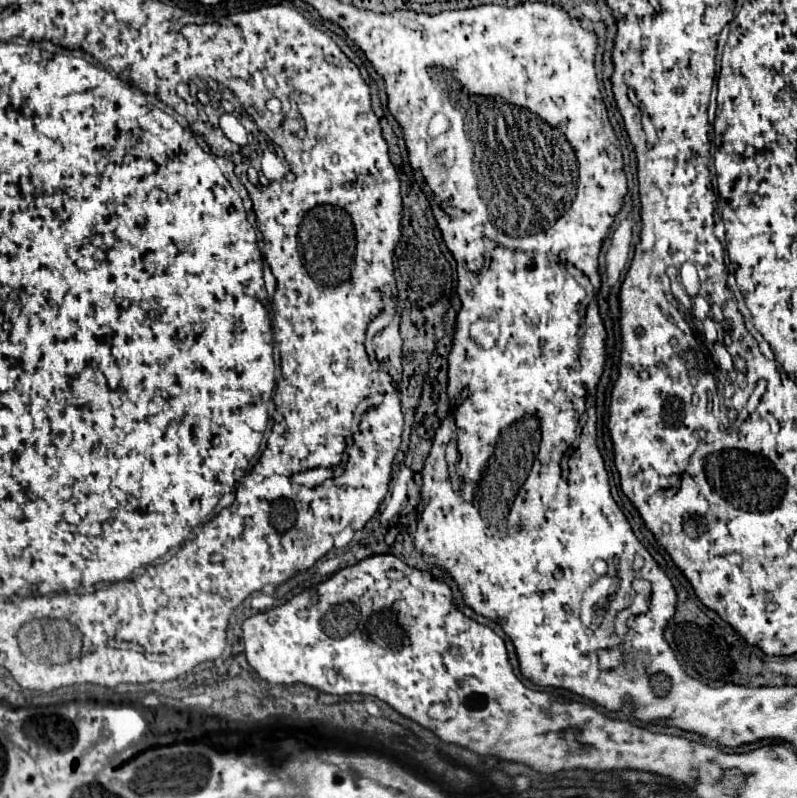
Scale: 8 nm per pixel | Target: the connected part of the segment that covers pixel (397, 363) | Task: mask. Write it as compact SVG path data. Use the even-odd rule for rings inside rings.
M399 314L393 316L391 324L381 330L379 334L373 336L373 344L375 346L376 358L383 363L388 360L389 365L396 369L402 368L402 338L400 336L400 322Z

